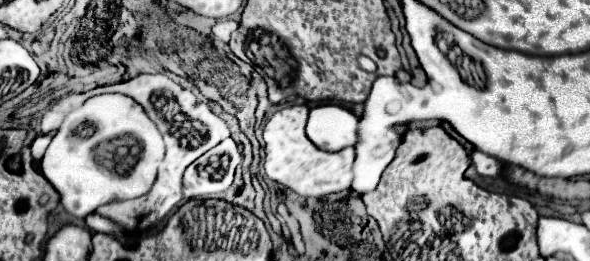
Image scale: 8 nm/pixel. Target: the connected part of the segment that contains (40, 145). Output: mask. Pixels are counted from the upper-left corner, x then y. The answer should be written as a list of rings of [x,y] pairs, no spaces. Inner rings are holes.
[[[43,134],[43,136],[37,136],[37,138],[33,140],[31,152],[33,152],[33,158],[35,158],[35,160],[41,160],[41,158],[43,158],[43,154],[45,154],[51,138],[53,138],[53,134]]]

